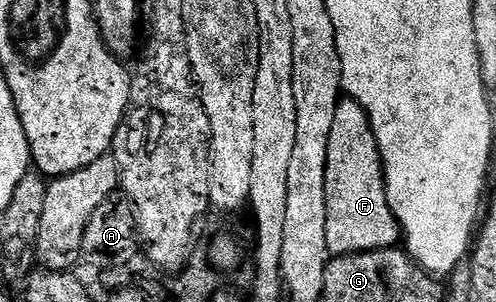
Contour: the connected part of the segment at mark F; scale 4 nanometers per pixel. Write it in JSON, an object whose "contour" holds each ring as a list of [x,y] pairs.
{"contour":[[[342,99],[335,111],[331,126],[331,140],[327,143],[327,247],[333,257],[349,253],[370,253],[376,249],[394,248],[402,240],[401,225],[389,206],[385,190],[385,168],[381,162],[379,143],[373,134],[368,115],[358,101]]]}

